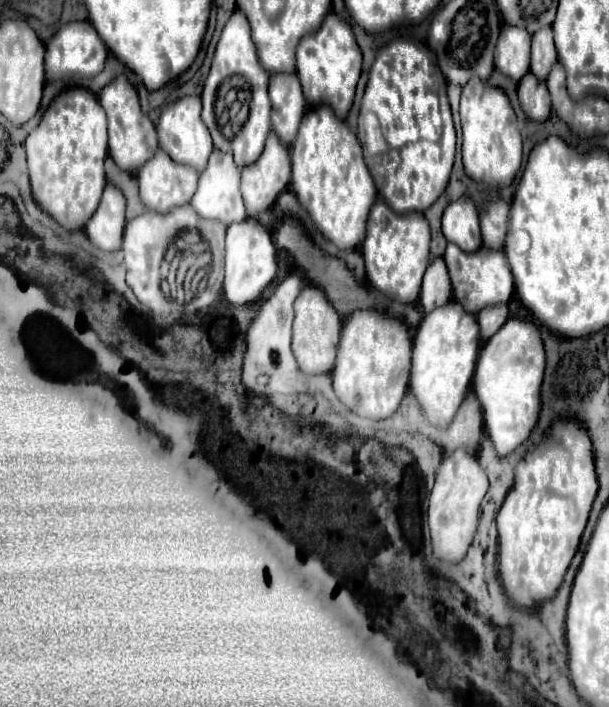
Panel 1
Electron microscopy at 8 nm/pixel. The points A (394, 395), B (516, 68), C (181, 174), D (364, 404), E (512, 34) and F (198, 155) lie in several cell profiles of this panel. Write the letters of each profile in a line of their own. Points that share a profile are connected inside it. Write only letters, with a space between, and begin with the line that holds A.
A D
B E
C
F

